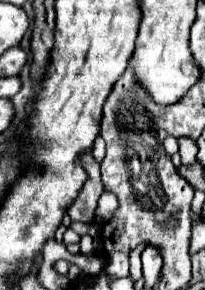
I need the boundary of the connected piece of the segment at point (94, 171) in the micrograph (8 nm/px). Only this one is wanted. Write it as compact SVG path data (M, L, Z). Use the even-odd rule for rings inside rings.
M87 153L81 159L83 169L87 169L87 181L81 189L81 193L77 195L77 199L71 203L69 207L69 217L71 221L81 221L81 223L91 223L95 217L95 209L97 209L97 199L103 193L103 183L101 183L101 173L99 173L99 165L93 159L91 153Z

